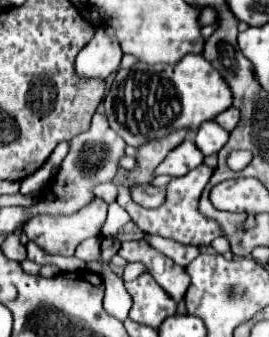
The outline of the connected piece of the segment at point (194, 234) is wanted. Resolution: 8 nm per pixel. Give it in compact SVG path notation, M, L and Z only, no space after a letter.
M201 164L197 168L193 168L191 172L187 172L185 176L179 176L179 178L171 178L171 182L165 186L165 202L159 206L159 208L143 208L143 206L137 206L131 196L129 196L129 190L125 186L119 188L119 206L123 206L131 220L139 224L139 228L145 232L145 234L159 234L163 238L171 238L175 242L181 242L181 244L195 244L195 246L207 246L211 244L217 236L223 236L221 232L221 226L203 216L199 212L199 198L201 198L201 192L203 188L207 186L209 178L213 176L213 168L209 168L207 164Z

